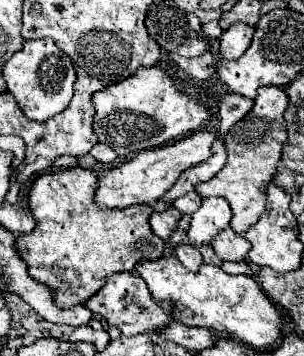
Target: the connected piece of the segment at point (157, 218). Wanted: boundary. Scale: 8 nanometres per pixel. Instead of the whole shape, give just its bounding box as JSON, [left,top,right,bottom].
[150,208,182,240]

